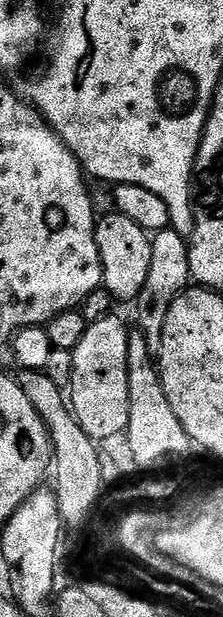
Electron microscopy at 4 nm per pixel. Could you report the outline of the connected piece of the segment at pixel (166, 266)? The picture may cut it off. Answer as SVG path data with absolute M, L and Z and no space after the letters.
M174 228L157 231L152 238L150 273L146 278L146 287L142 290L134 309L138 316L138 326L146 340L144 350L149 357L156 358L162 350L164 323L170 306L191 283L189 266L189 243Z

